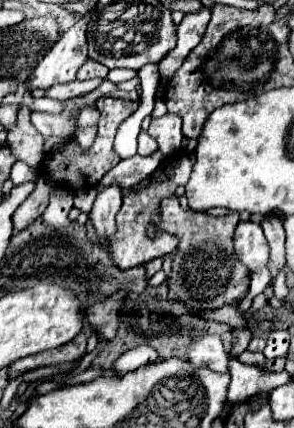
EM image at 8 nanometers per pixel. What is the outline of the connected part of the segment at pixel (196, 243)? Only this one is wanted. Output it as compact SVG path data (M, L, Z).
M173 195L161 201L159 215L159 229L179 239L171 273L165 279L171 297L181 301L191 313L213 311L243 301L249 293L249 269L239 261L233 249L233 233L239 223L239 213L229 211L227 215L213 217L209 213L185 211L177 195Z

